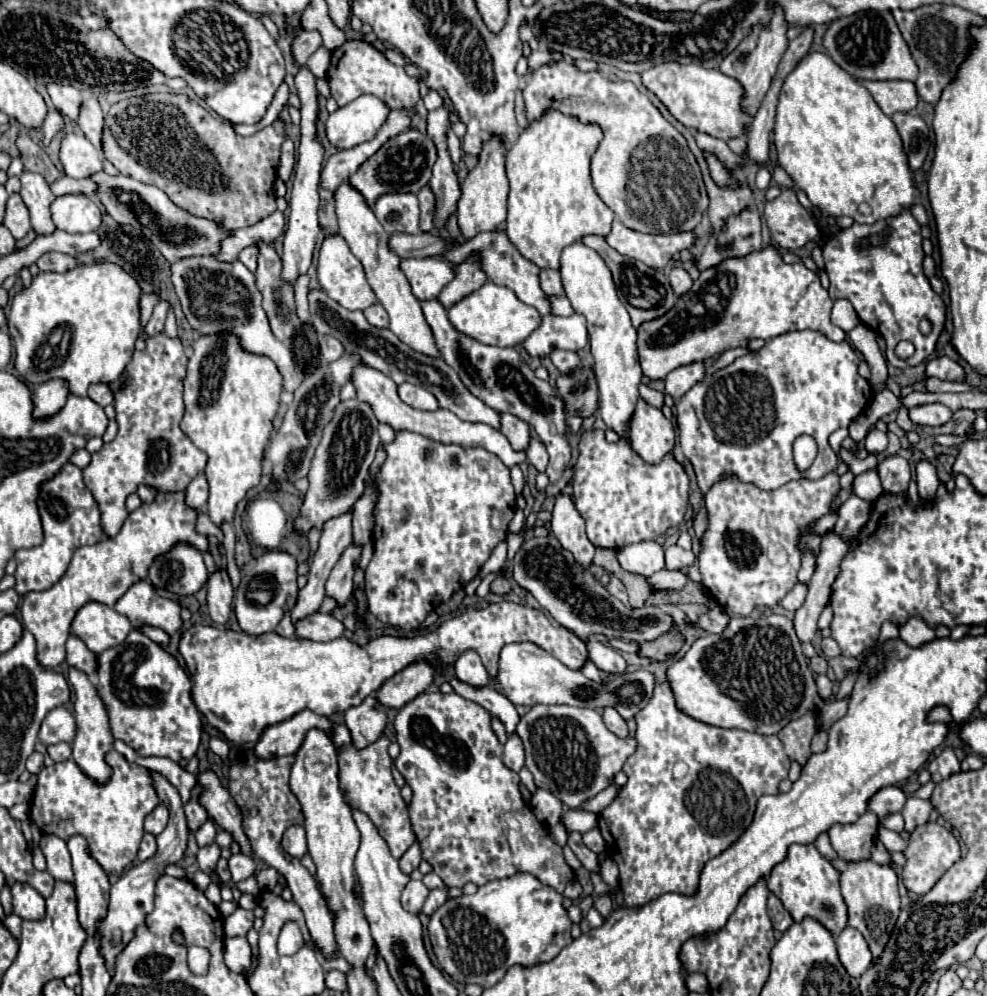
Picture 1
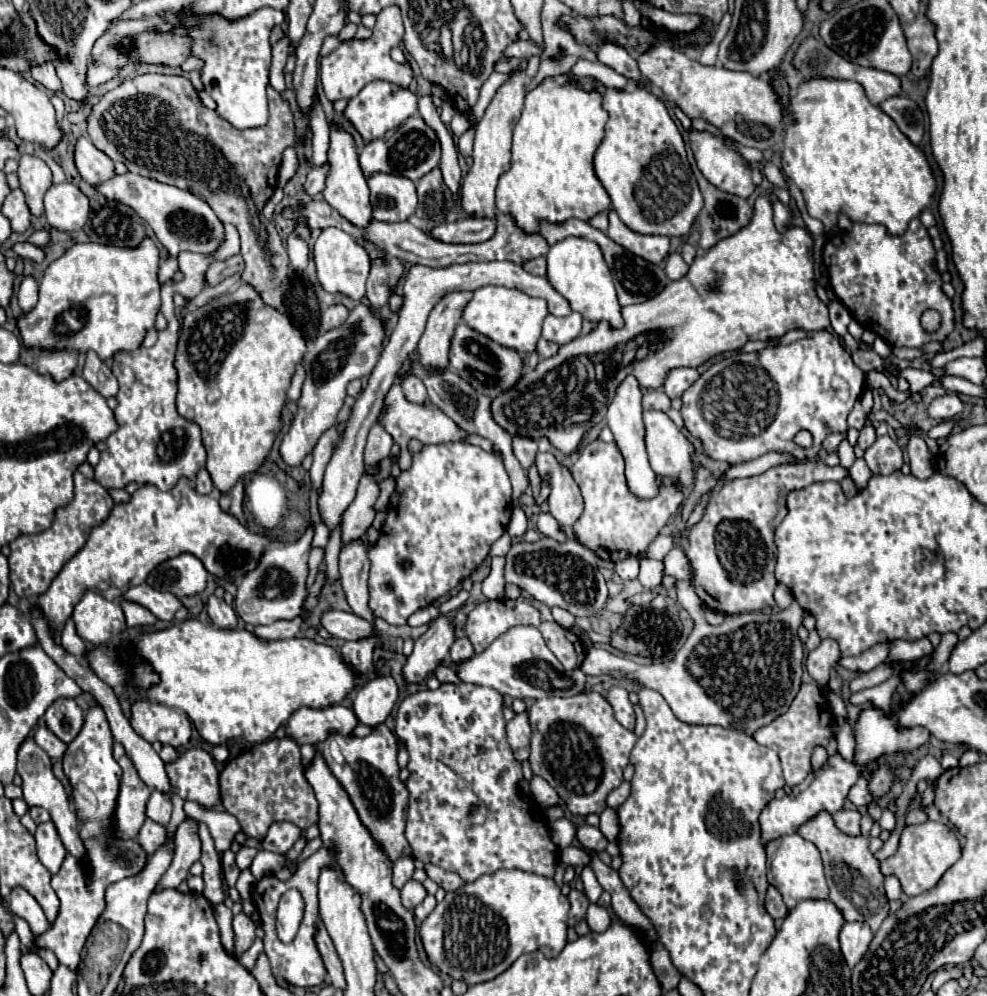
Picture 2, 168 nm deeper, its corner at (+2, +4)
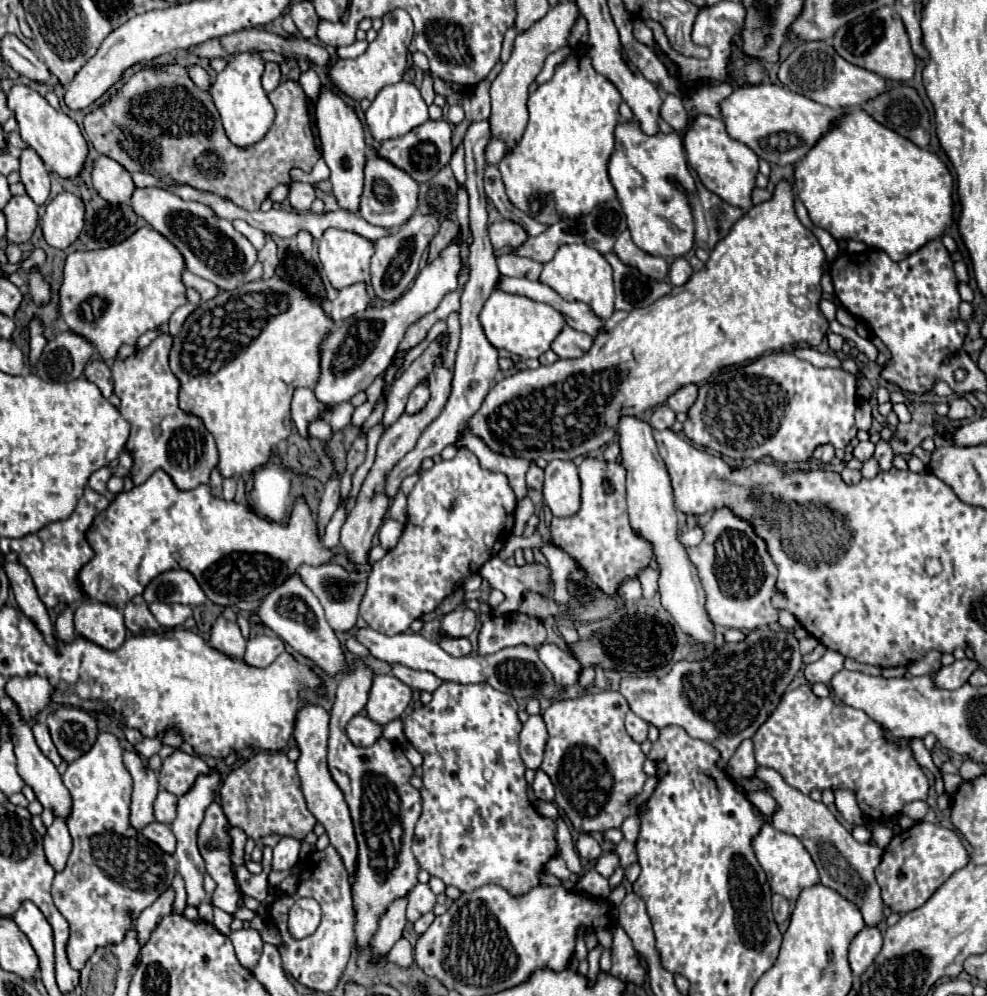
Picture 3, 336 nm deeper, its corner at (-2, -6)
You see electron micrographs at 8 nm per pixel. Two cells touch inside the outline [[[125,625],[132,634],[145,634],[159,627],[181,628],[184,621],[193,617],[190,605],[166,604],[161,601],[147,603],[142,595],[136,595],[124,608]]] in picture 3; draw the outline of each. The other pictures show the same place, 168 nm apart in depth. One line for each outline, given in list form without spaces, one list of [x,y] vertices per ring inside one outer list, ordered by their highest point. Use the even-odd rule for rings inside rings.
[[[136,595],[124,608],[125,625],[132,634],[145,634],[156,631],[159,625],[150,612],[149,604],[142,595]]]
[[[154,601],[149,603],[149,608],[159,625],[169,629],[181,628],[186,619],[193,617],[193,608],[190,605]]]

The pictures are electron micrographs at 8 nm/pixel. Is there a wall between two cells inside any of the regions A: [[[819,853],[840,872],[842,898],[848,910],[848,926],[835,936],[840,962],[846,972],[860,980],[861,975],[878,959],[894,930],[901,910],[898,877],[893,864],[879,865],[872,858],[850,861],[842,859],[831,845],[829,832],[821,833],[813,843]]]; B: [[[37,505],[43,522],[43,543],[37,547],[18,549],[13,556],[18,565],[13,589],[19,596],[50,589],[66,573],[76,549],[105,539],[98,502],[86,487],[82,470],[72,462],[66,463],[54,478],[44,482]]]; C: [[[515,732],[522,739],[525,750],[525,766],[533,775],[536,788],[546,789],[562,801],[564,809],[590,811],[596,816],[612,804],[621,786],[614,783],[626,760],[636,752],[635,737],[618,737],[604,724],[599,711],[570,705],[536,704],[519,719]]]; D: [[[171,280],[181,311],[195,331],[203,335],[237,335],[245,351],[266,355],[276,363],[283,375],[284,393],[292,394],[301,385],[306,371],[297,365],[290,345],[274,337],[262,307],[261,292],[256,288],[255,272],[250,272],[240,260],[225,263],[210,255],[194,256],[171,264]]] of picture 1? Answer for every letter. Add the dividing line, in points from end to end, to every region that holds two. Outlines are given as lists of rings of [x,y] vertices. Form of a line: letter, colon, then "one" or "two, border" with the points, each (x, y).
A: two, border (848, 926), (853, 926), (862, 935), (873, 959)
B: one
C: two, border (613, 783), (600, 790), (592, 798), (587, 799), (581, 807)
D: one

